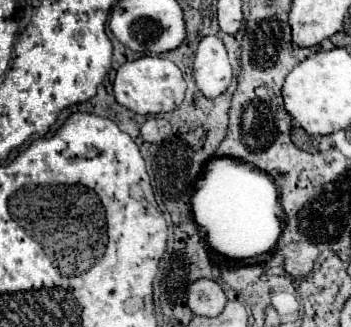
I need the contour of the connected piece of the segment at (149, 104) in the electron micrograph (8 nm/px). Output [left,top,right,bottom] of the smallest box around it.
[113,56,185,116]

